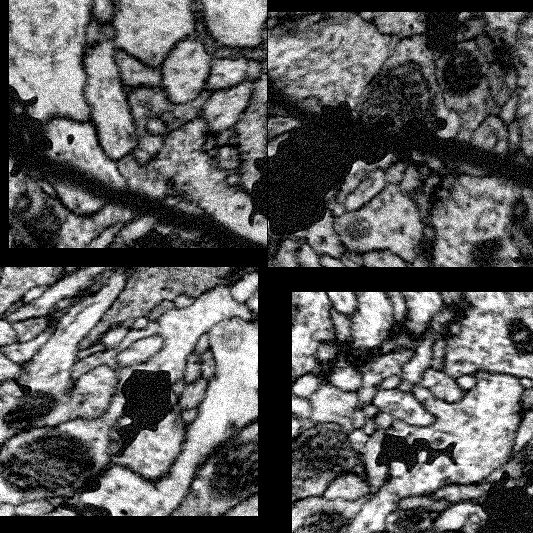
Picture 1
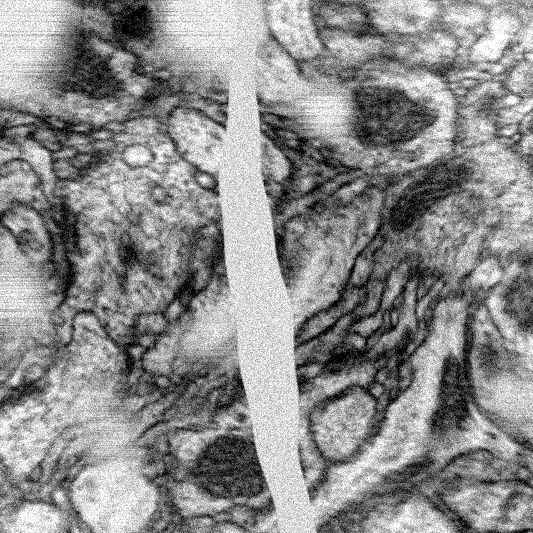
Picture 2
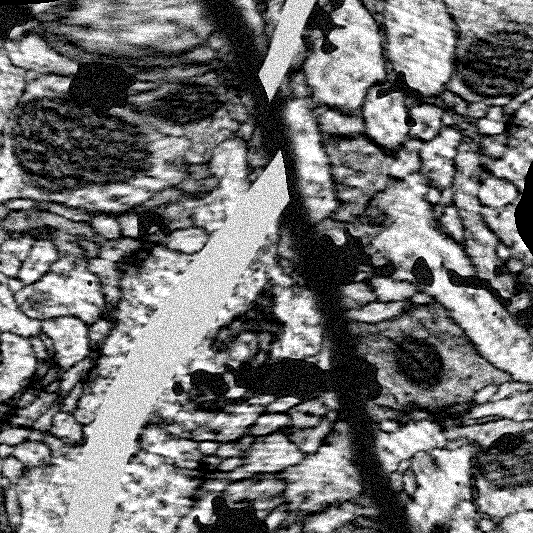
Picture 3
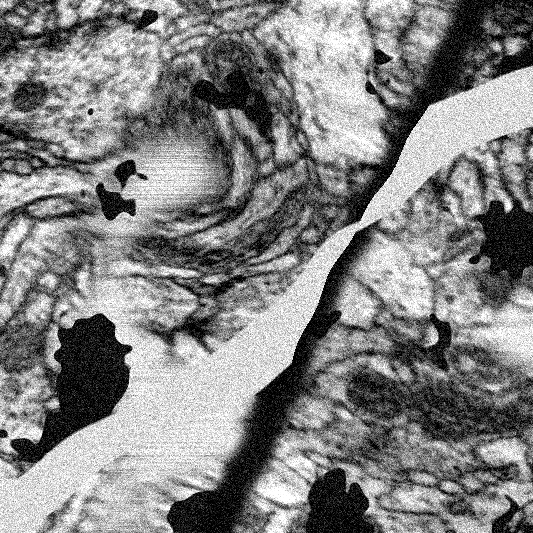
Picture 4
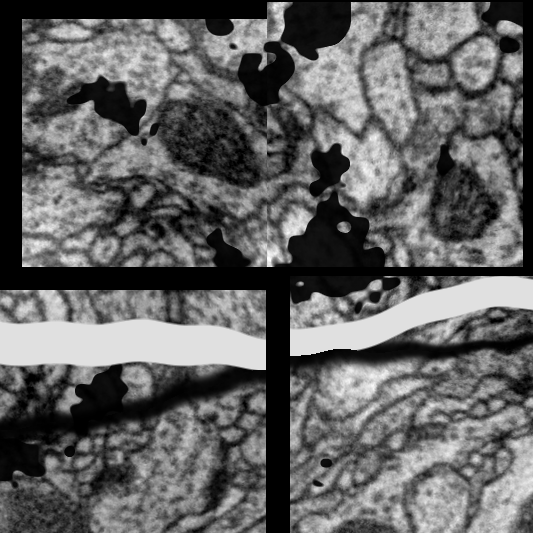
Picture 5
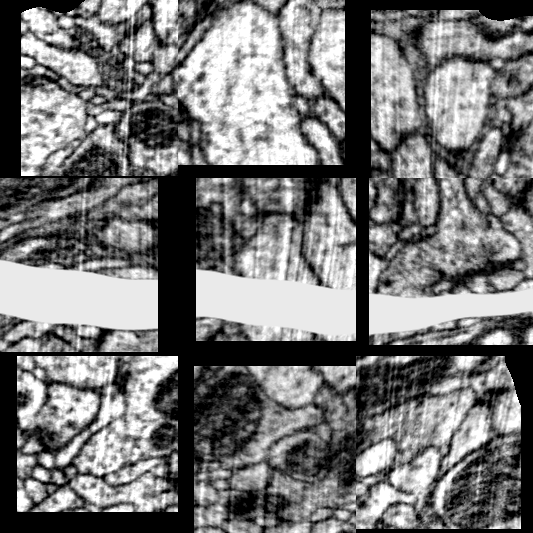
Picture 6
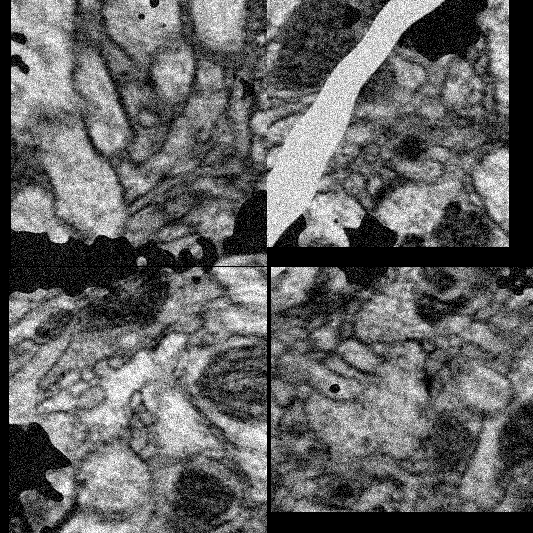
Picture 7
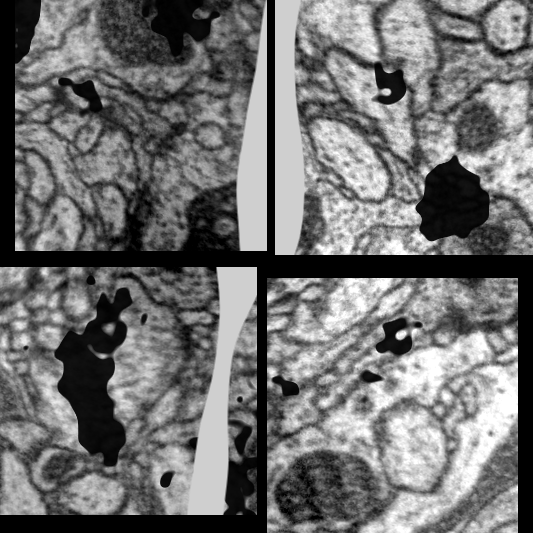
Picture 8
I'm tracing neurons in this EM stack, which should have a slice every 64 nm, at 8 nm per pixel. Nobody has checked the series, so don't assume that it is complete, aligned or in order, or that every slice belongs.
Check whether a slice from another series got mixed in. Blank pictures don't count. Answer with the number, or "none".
none

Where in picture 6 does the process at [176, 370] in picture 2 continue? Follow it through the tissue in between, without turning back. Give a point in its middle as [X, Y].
[256, 478]

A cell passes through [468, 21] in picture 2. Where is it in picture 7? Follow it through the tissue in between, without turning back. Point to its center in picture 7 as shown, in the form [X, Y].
[210, 77]

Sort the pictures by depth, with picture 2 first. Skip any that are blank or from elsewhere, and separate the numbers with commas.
2, 5, 8, 3, 1, 7, 4, 6

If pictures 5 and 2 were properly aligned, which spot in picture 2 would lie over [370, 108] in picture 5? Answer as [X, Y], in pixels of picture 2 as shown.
[273, 40]

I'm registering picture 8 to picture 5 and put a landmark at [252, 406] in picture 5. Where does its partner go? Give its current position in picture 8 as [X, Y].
[211, 293]

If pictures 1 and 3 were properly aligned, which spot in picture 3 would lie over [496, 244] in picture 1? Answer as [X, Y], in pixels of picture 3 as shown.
[237, 325]

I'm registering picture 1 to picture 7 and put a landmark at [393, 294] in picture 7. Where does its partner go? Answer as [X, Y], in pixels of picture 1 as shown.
[484, 328]

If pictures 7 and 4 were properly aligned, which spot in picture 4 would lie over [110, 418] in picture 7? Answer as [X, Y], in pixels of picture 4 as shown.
[477, 531]

